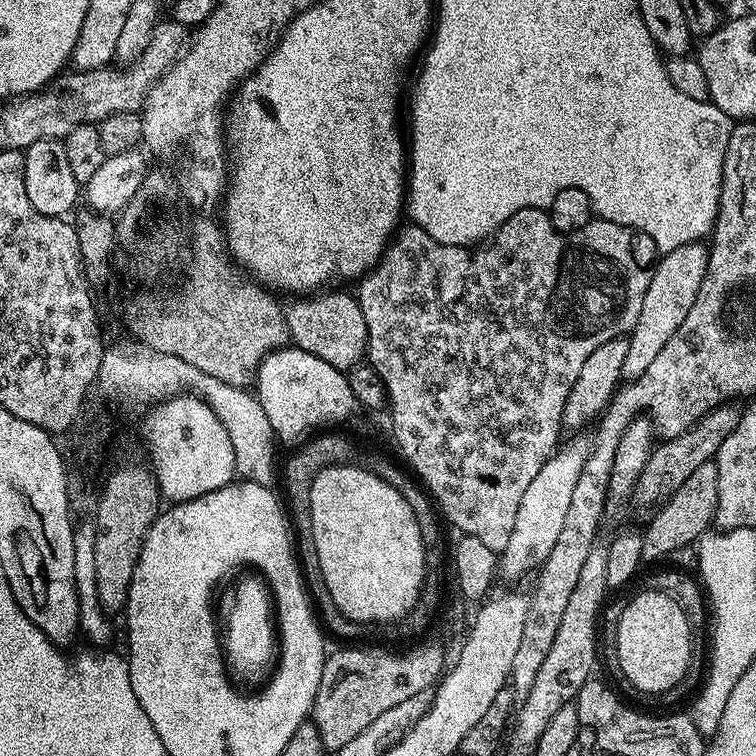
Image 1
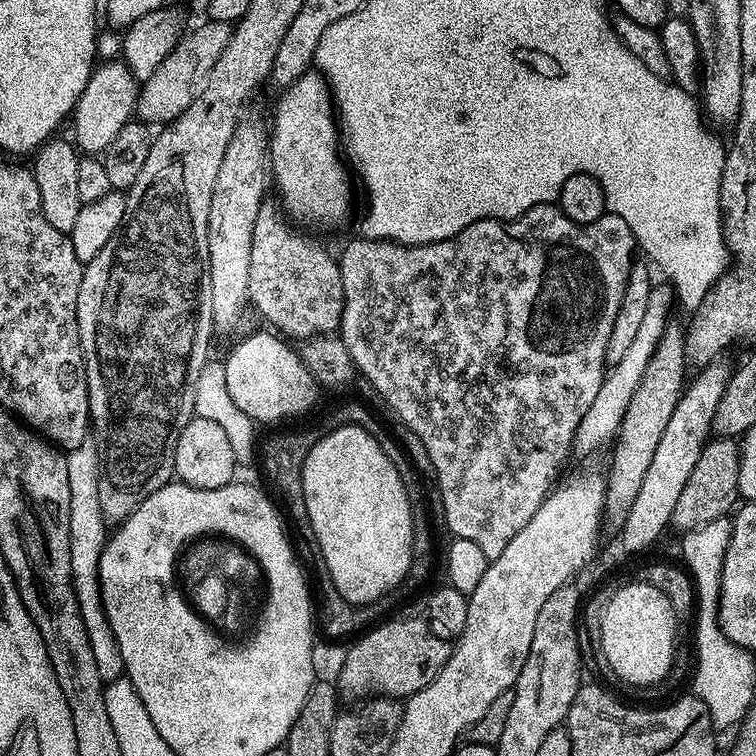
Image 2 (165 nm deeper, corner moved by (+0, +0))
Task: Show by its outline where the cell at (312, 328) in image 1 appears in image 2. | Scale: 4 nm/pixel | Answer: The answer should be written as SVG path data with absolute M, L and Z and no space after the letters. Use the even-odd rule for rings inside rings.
M279 203L261 204L250 244L247 299L281 337L303 342L311 336L327 336L339 329L344 291L337 257L299 230Z

